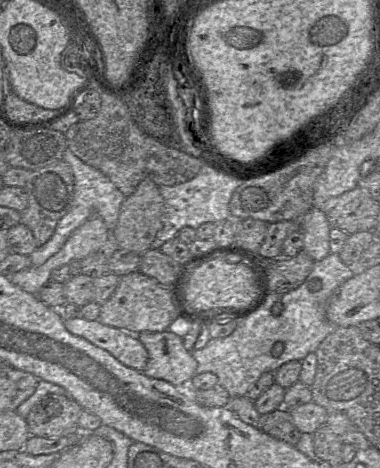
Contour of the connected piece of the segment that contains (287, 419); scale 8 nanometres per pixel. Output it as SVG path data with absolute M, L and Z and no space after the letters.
M284 407L262 414L259 421L259 429L276 439L294 446L301 436L301 432L295 426L289 410Z

